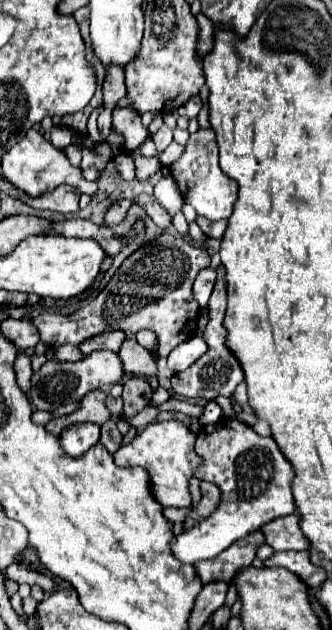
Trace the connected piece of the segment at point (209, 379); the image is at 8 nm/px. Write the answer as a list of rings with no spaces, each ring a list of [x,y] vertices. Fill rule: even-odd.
[[[224,265],[216,267],[216,285],[208,303],[208,323],[204,329],[200,329],[196,335],[202,341],[208,341],[208,351],[196,361],[192,363],[186,371],[176,373],[172,377],[172,391],[178,395],[184,395],[188,399],[216,399],[218,395],[224,397],[232,397],[234,389],[244,381],[244,373],[240,367],[240,361],[234,357],[234,353],[228,349],[226,339],[228,339],[228,331],[224,327],[224,313],[226,313],[226,269]]]

